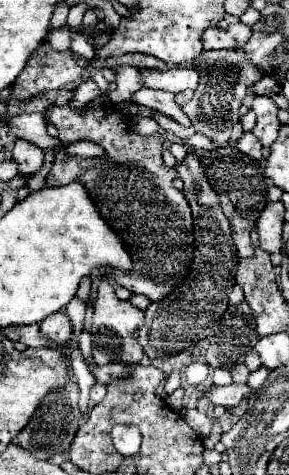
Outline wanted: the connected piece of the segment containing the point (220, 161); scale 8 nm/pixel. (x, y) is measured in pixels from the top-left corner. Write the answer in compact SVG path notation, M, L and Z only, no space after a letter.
M181 141L181 145L189 153L195 153L197 159L201 159L201 163L205 167L205 175L209 179L209 185L219 195L221 209L231 223L233 241L235 241L239 257L253 257L253 247L251 247L249 233L255 227L257 215L267 205L267 187L269 187L269 179L263 175L263 165L249 159L247 155L243 155L241 151L237 151L233 147L223 147L223 149L217 149L217 151L205 151L205 149L195 149L193 145L187 145L185 141Z

